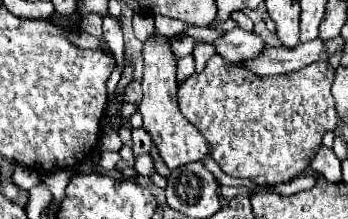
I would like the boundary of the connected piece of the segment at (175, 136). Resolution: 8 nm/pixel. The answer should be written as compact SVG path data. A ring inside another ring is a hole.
M157 35L155 39L145 41L143 59L145 59L143 99L139 103L139 113L143 115L143 129L151 135L153 143L159 149L161 159L165 161L165 165L169 169L175 169L175 167L191 163L191 161L205 159L207 155L211 155L209 143L197 131L197 127L191 125L185 119L185 115L181 115L181 109L177 103L177 81L175 81L177 57L169 49L169 39Z

